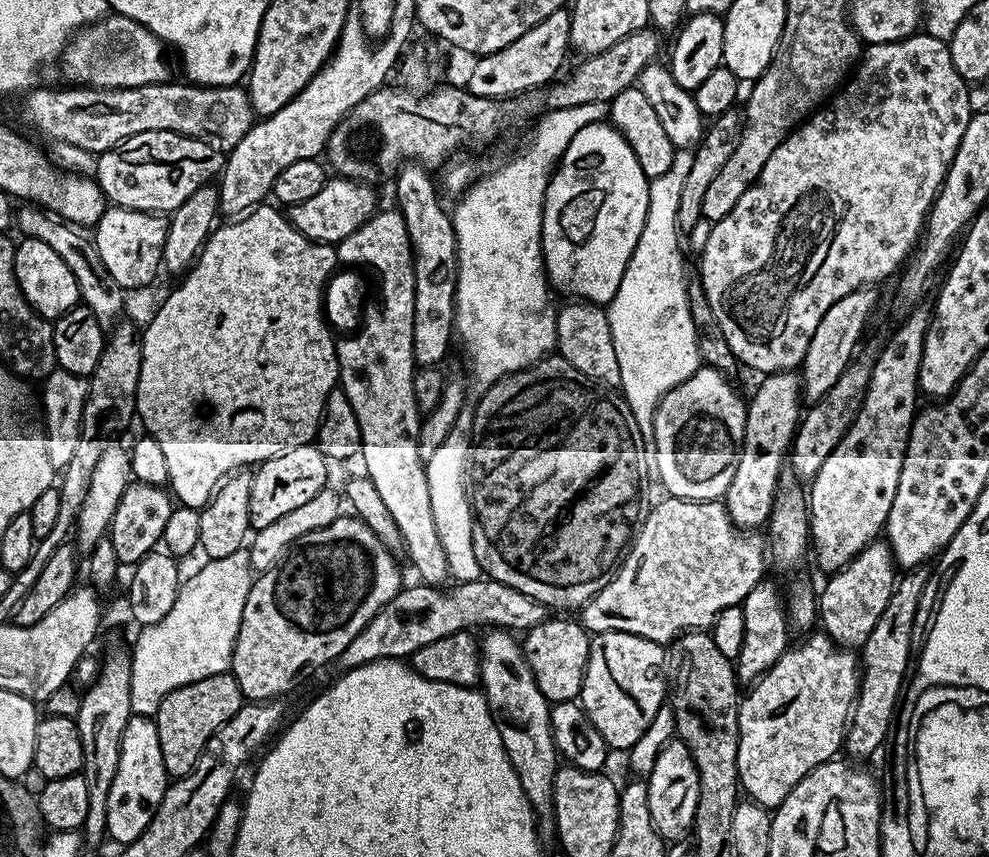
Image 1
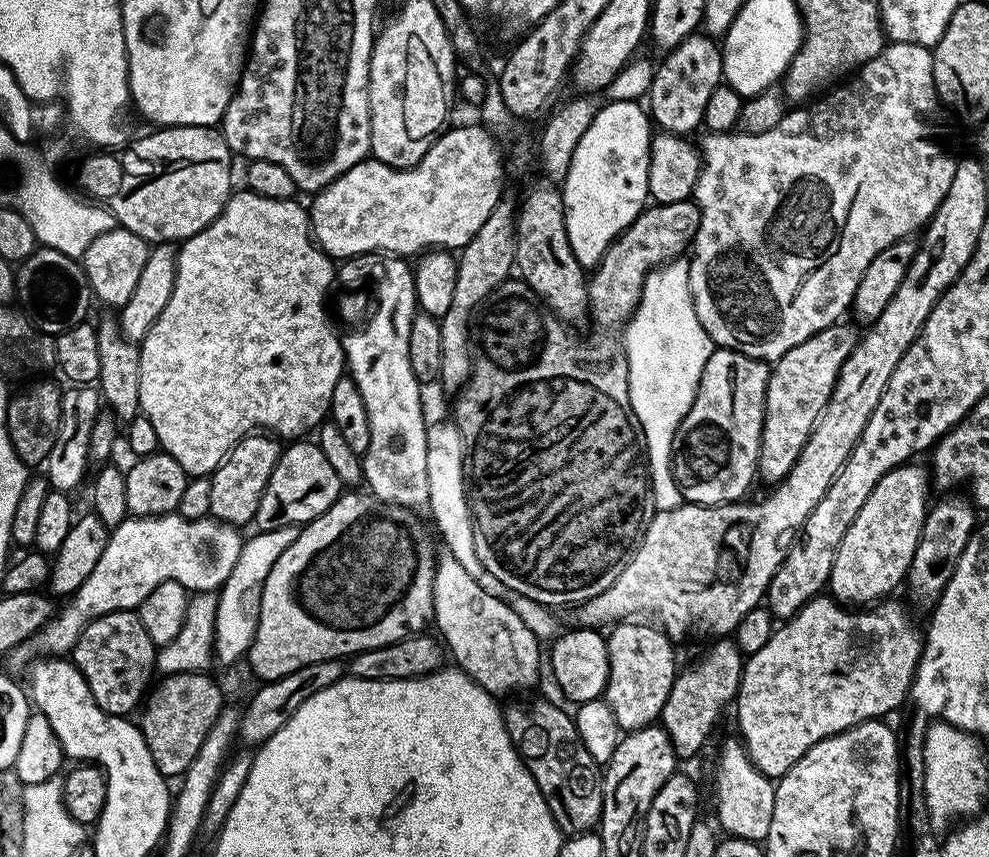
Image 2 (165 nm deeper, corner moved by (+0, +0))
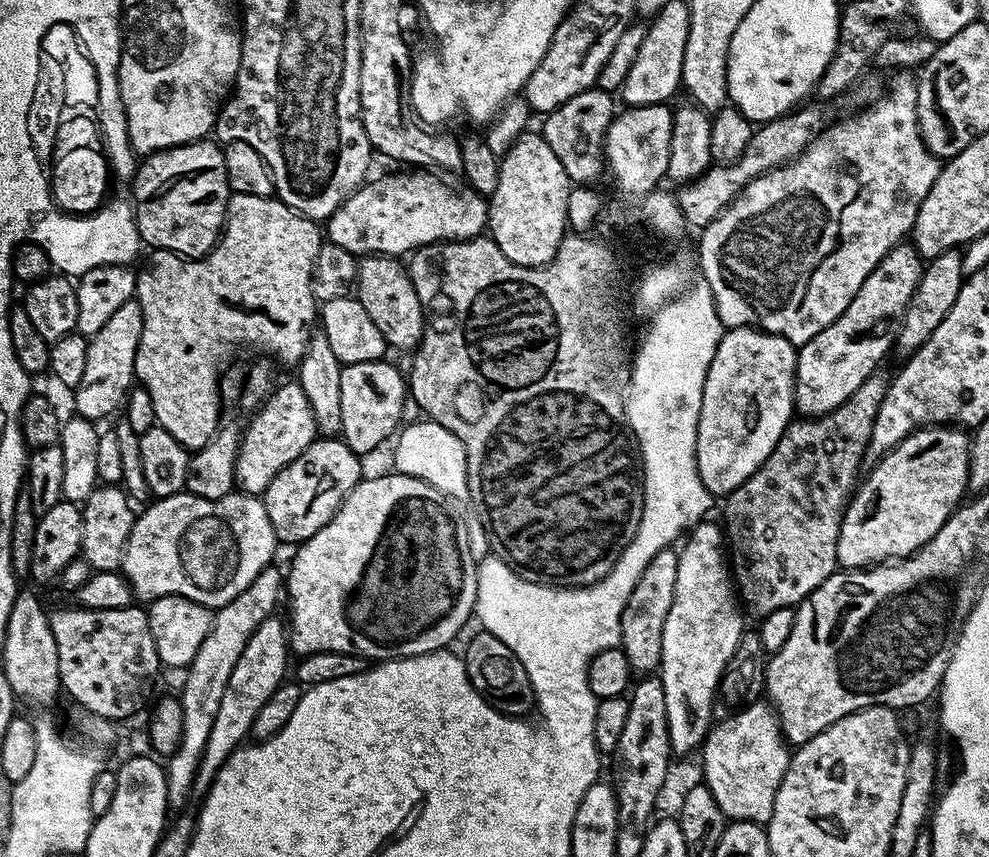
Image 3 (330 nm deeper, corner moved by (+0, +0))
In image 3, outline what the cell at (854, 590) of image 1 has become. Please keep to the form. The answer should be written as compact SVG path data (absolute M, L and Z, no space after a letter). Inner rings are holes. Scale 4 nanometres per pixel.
M925 426L911 432L899 446L879 457L873 463L876 465L873 466L872 473L863 477L844 510L838 534L837 565L844 570L859 570L899 562L905 556L913 556L924 548L926 542L930 542L930 538L934 538L934 534L942 530L949 516L961 507L968 492L969 443L969 433L959 427Z

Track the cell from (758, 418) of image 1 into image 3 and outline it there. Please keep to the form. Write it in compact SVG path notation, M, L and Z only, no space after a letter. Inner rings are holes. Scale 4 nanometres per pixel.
M901 242L895 244L892 249L878 262L878 266L858 286L858 294L842 310L842 314L826 330L814 334L810 342L799 345L796 353L796 399L794 408L801 417L811 418L814 416L825 416L827 412L832 412L842 402L846 402L877 371L876 368L884 360L884 355L893 351L896 343L896 333L900 330L900 324L904 320L904 311L914 294L914 290L920 281L920 275L924 272L922 258L912 247L911 243Z

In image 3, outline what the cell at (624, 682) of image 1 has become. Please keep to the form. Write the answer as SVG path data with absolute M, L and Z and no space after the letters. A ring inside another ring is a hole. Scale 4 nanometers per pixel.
M672 546L654 554L654 558L650 558L650 566L642 570L642 578L638 578L638 586L634 586L622 610L619 647L623 648L633 673L652 674L659 669L662 630L666 626L666 614L670 614L670 606L674 602L674 586L678 586L679 561L677 549Z

